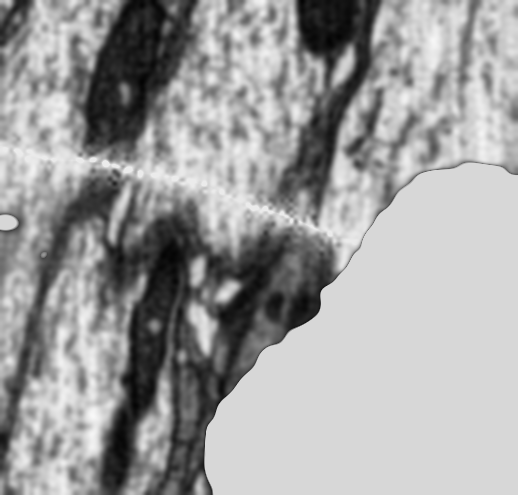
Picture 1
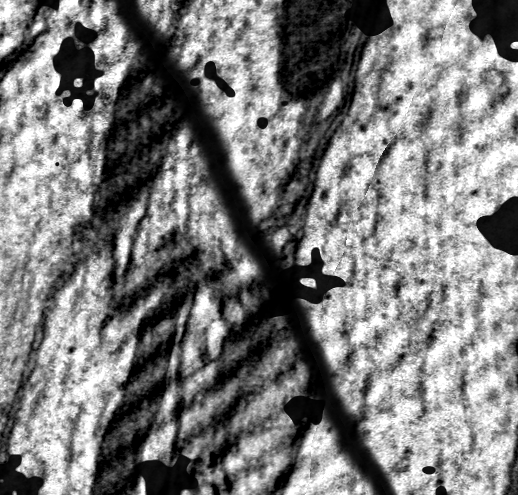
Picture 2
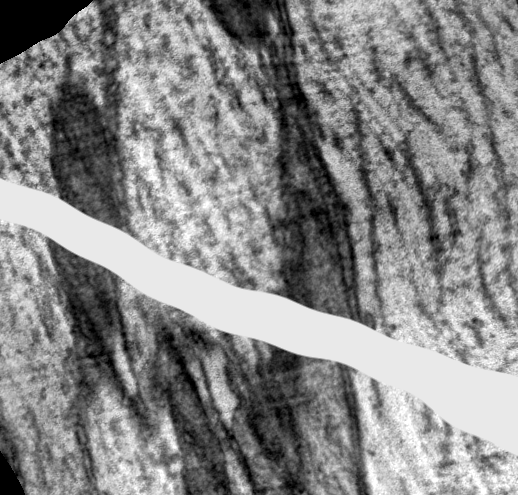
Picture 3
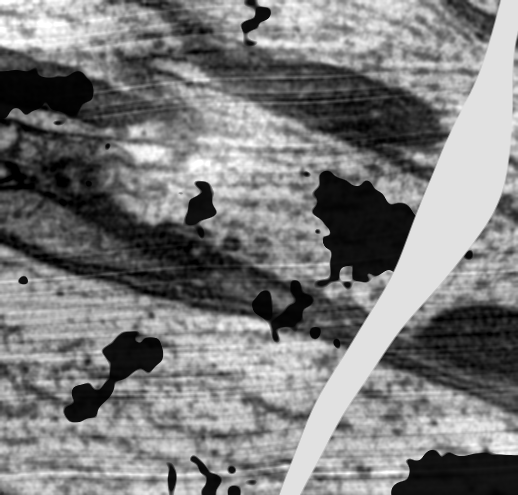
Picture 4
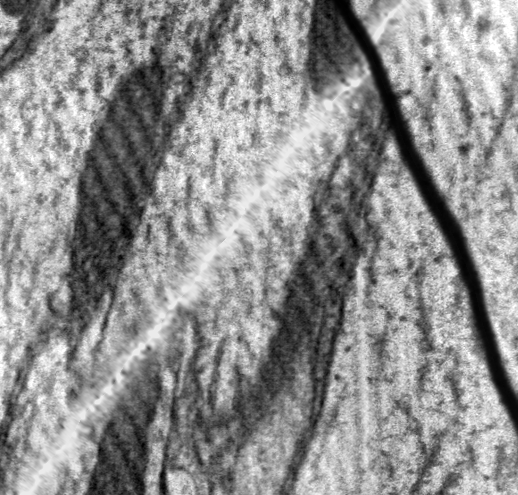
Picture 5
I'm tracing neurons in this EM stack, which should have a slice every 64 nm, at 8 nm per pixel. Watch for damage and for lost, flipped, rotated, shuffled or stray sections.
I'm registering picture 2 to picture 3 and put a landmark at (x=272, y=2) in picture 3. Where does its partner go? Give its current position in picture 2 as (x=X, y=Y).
(x=345, y=79)

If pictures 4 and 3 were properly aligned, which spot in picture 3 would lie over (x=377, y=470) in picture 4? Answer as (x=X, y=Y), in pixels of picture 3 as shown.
(x=400, y=37)

